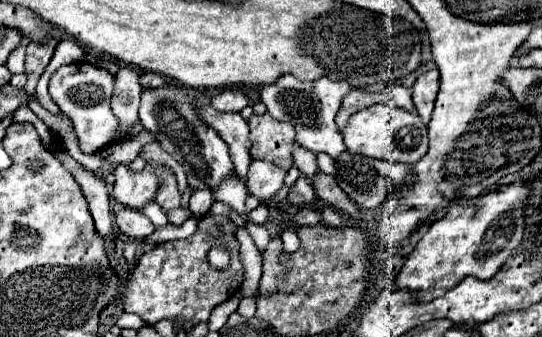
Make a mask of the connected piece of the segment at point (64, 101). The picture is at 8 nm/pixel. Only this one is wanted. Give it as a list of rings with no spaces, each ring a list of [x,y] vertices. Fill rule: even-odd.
[[[87,62],[67,64],[59,68],[49,80],[49,94],[53,102],[61,108],[61,112],[71,118],[79,138],[79,150],[83,154],[91,156],[99,152],[101,146],[107,146],[115,140],[117,120],[109,108],[113,86],[115,86],[113,74],[109,74],[105,68],[95,68],[93,64],[87,64]]]

